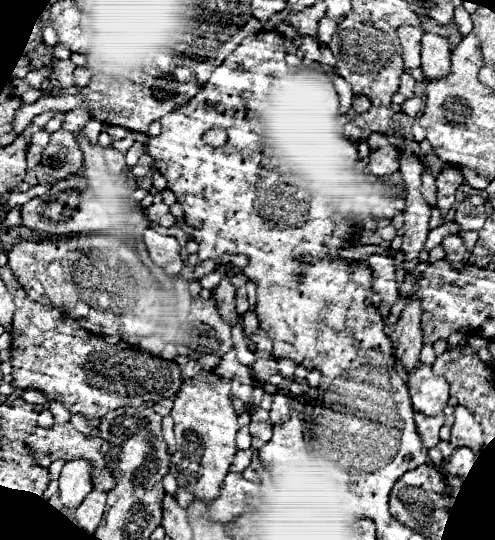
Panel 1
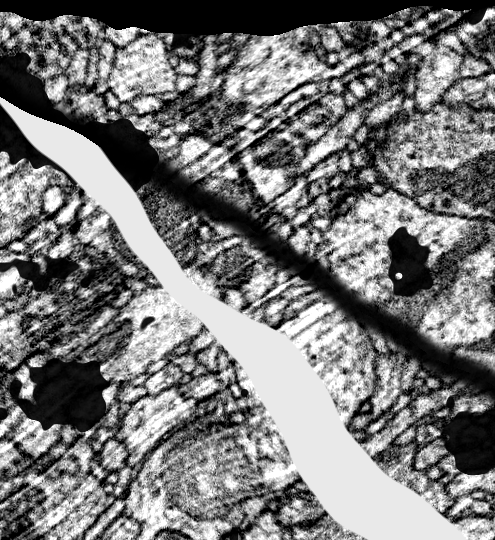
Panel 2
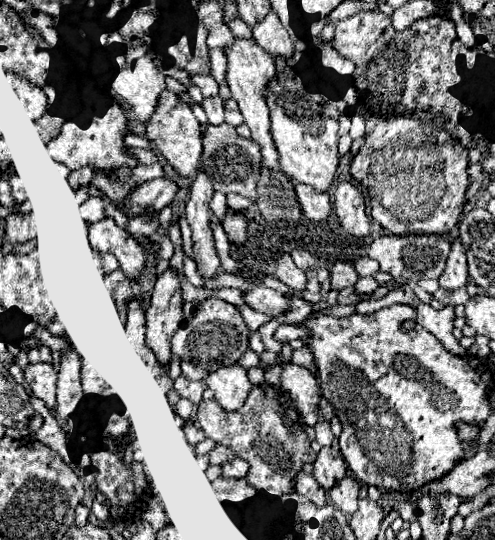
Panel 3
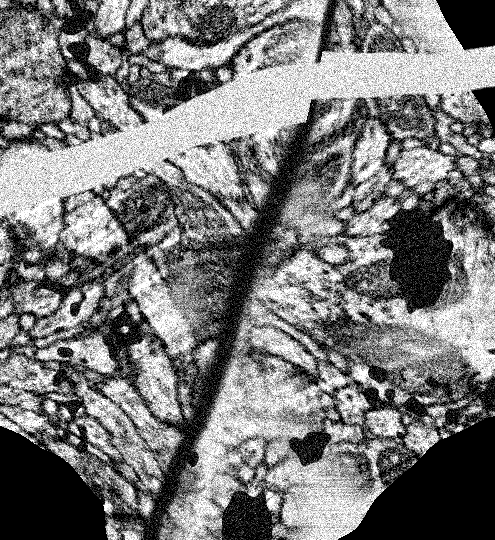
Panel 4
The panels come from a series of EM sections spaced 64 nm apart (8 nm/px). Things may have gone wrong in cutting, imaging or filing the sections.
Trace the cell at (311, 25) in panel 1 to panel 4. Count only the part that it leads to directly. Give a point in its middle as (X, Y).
(352, 403)

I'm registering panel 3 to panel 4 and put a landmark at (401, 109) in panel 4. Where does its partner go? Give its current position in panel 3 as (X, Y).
(488, 251)

